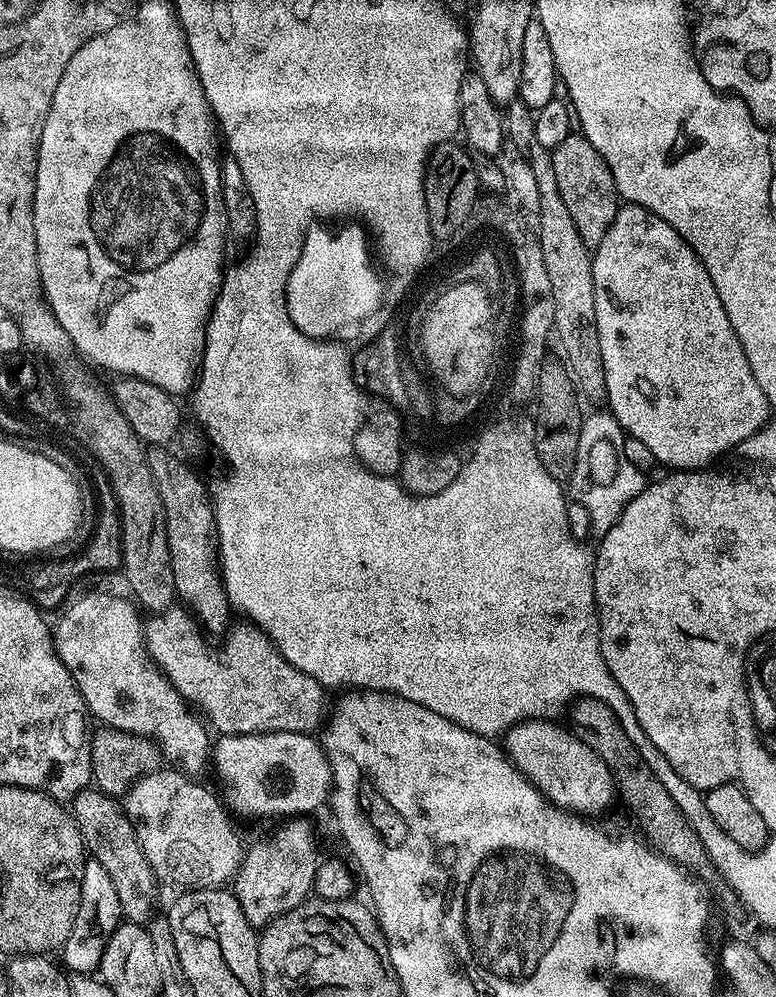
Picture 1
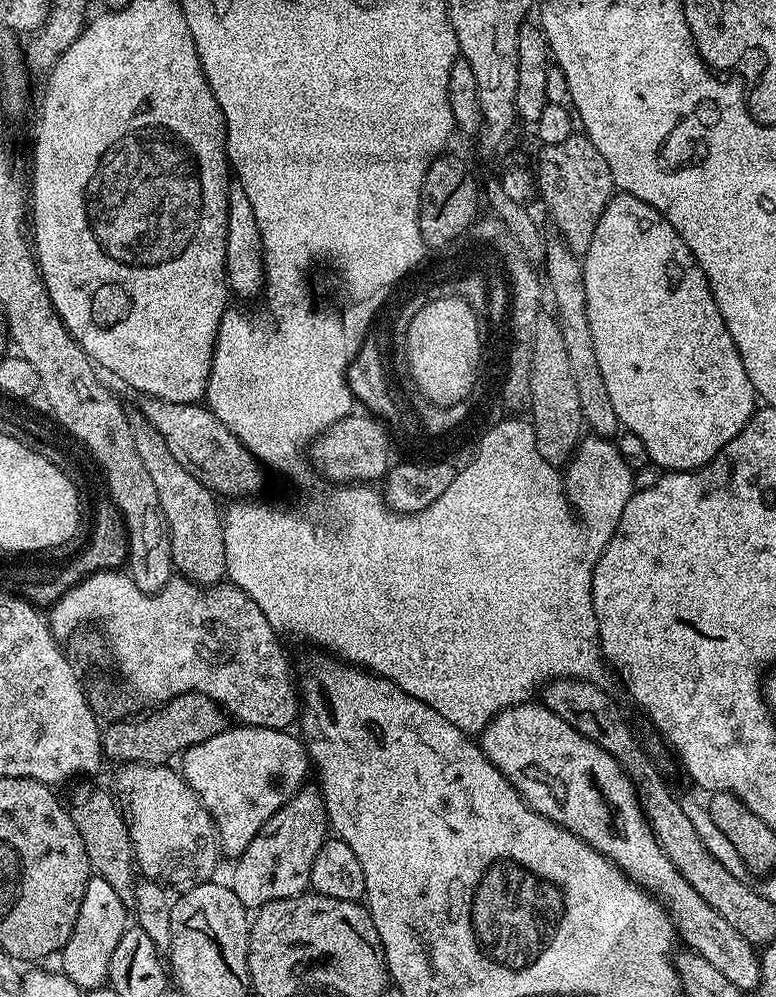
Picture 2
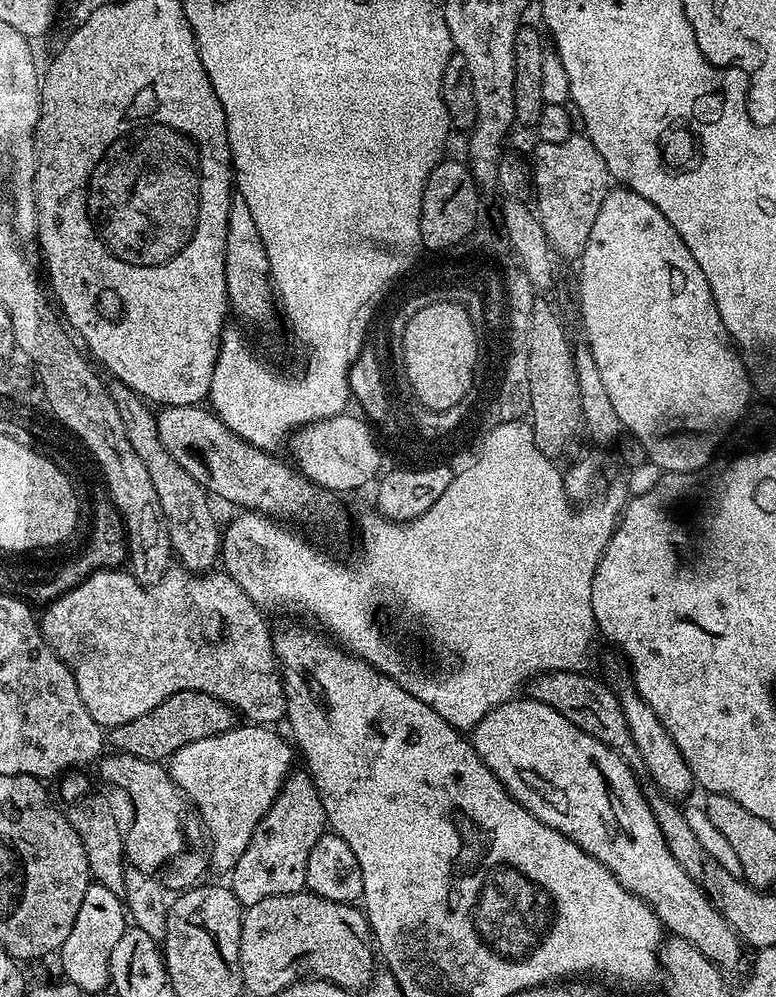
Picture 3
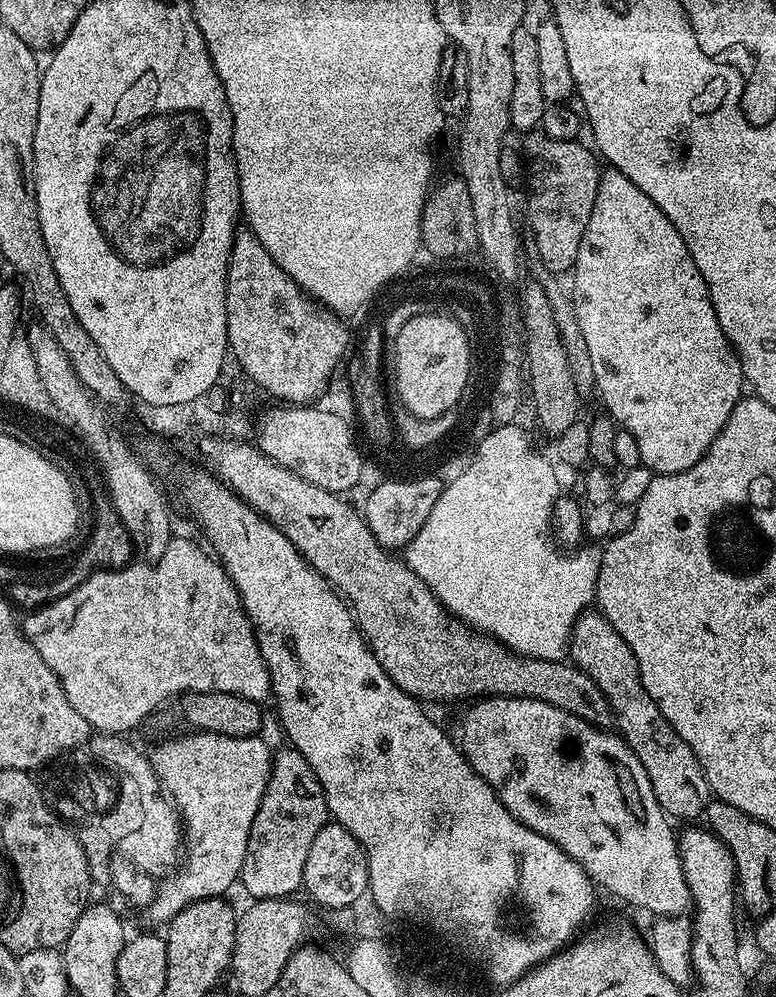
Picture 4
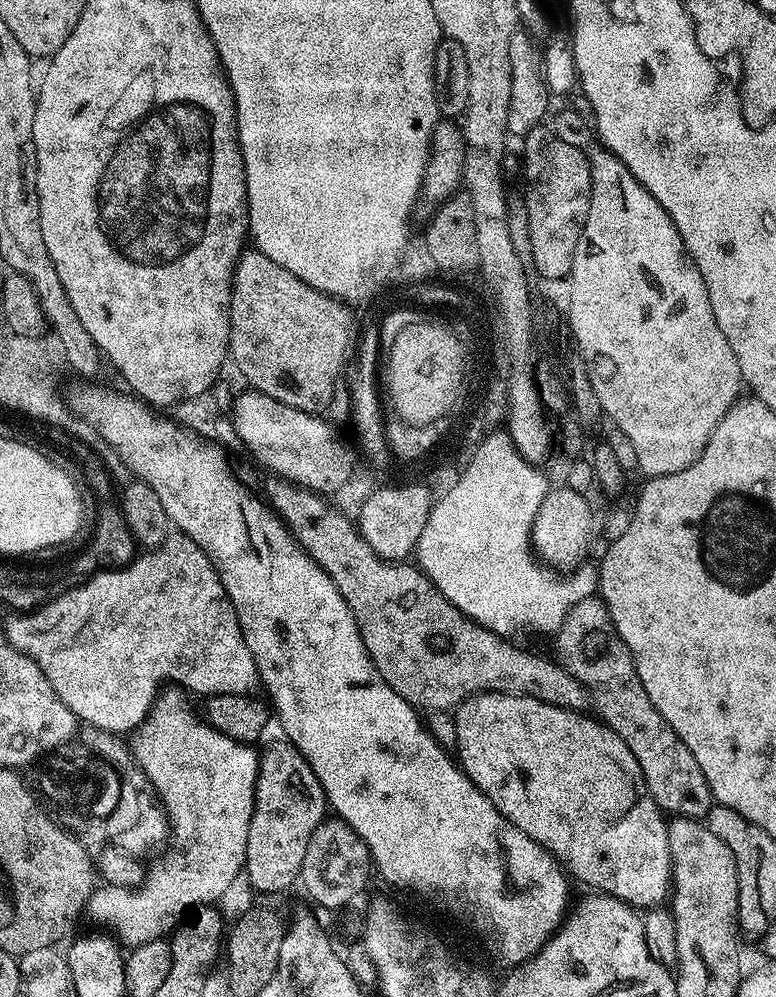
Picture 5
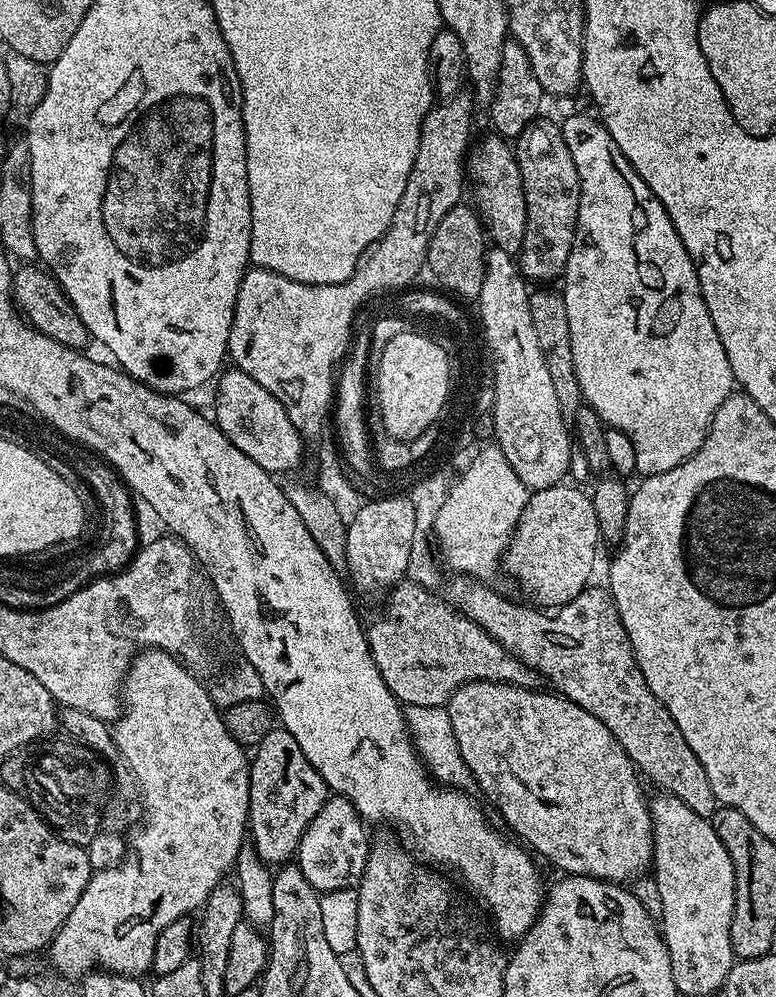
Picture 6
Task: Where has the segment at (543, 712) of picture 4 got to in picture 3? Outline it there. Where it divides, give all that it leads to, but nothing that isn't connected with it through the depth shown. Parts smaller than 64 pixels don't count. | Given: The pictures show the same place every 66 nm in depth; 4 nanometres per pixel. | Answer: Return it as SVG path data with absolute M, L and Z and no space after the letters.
M517 698L500 704L482 722L471 729L472 748L486 762L506 791L521 804L527 812L534 814L538 822L558 830L570 838L590 858L602 862L614 878L626 890L630 890L639 900L644 900L654 910L661 925L671 935L680 936L711 960L725 973L732 972L740 964L745 949L734 929L729 928L726 918L714 907L708 896L678 866L674 854L666 846L660 833L658 822L648 805L645 789L640 789L637 773L610 746L598 742L586 730L578 730L570 718L558 714L542 700Z

